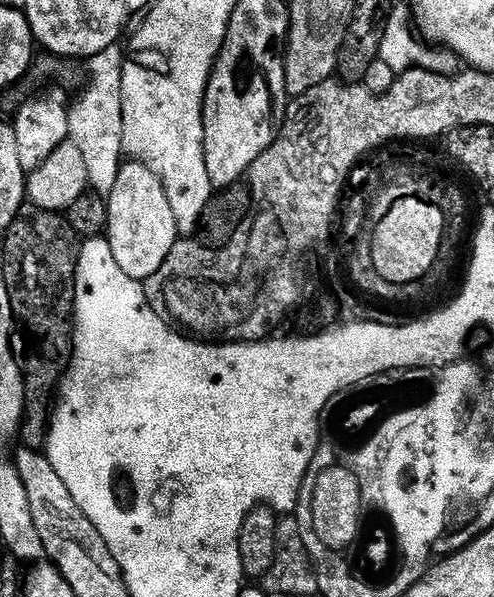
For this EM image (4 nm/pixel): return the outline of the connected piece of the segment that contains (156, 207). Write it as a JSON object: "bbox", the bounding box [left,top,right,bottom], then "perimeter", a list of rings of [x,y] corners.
{"bbox":[104,164,180,283],"perimeter":[[[123,164],[106,201],[106,210],[108,219],[104,233],[112,247],[112,255],[116,255],[116,263],[120,263],[124,275],[144,283],[160,271],[160,263],[168,259],[168,251],[180,240],[176,215],[172,215],[172,203],[168,203],[162,181],[143,165]]]}

